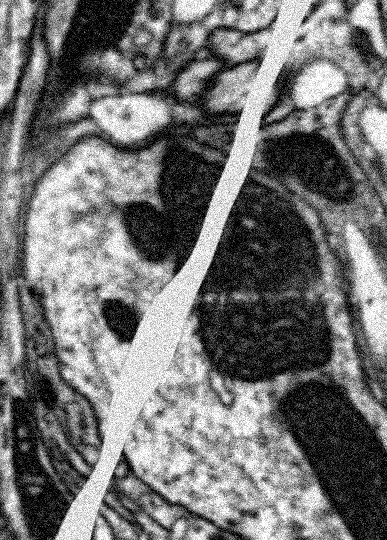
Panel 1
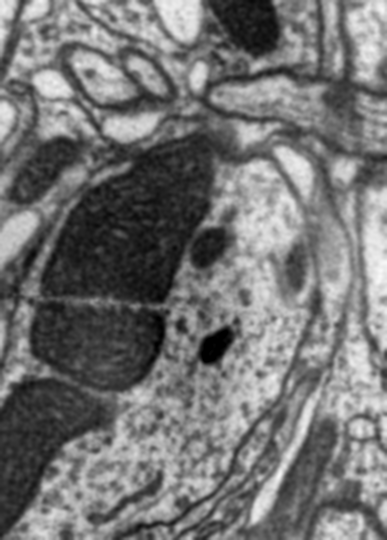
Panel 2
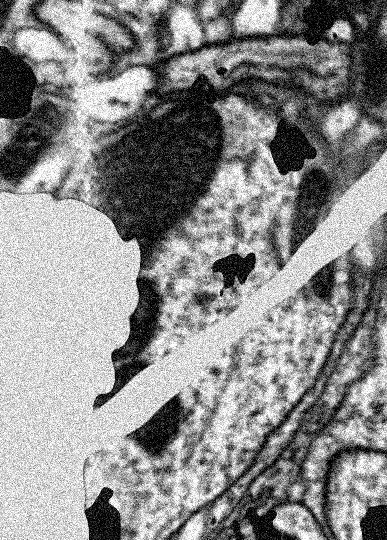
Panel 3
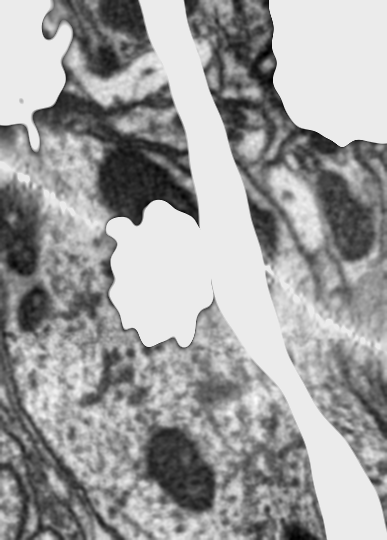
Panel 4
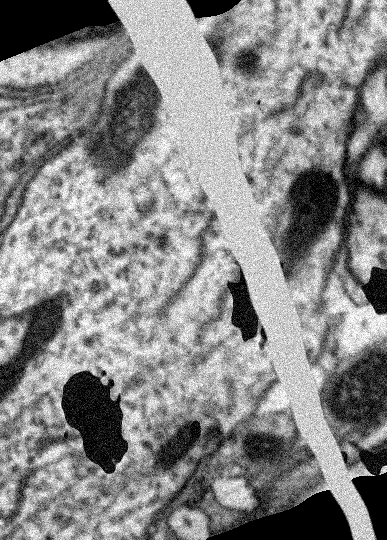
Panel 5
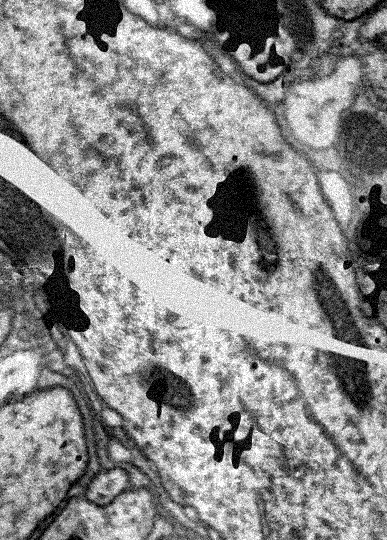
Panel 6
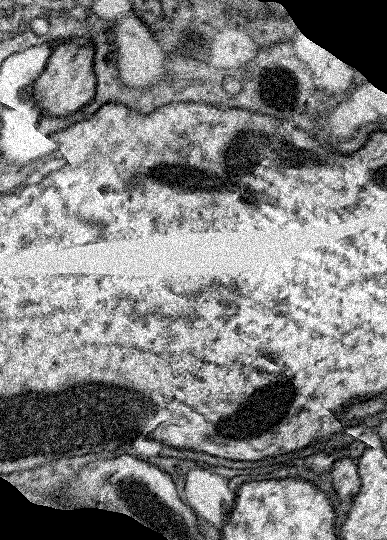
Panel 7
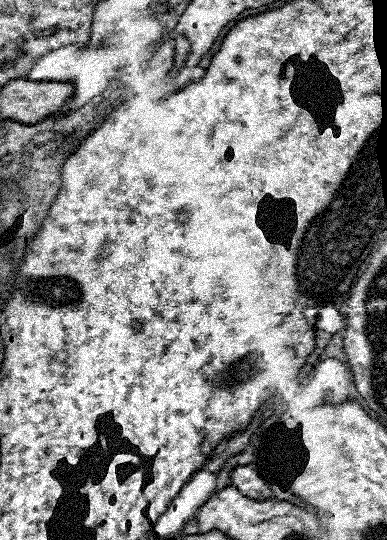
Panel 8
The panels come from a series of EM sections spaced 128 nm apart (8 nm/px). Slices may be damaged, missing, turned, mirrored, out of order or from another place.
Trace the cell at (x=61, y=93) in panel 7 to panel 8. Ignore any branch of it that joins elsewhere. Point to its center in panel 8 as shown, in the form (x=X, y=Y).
(x=28, y=102)

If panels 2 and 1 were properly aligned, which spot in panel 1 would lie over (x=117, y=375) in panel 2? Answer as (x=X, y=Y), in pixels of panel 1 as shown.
(x=236, y=368)

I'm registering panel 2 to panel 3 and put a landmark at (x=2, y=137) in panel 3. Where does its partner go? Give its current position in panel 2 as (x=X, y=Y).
(x=0, y=170)

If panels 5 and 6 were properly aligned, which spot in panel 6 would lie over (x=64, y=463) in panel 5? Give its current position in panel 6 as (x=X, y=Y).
(x=302, y=443)

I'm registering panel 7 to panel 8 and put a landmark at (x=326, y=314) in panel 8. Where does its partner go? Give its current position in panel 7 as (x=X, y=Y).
(x=146, y=439)

